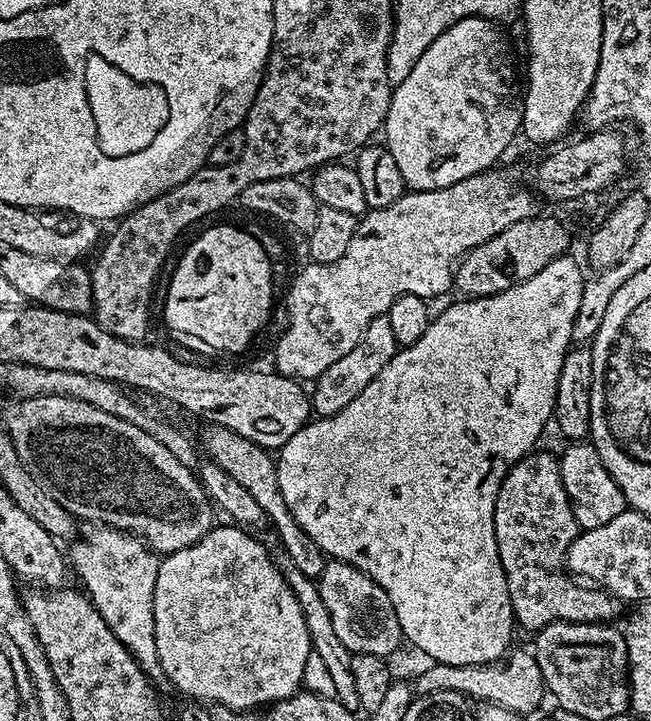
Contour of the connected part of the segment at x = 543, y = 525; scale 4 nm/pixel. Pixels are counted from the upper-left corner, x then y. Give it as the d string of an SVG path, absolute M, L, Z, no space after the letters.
M540 451L529 452L509 470L494 506L498 558L506 574L515 623L529 634L551 623L608 624L615 621L622 602L599 586L577 582L566 571L568 547L582 530L574 518L566 486L562 486L559 459Z

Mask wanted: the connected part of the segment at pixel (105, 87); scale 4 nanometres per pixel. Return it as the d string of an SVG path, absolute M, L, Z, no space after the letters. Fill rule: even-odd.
M92 60L88 66L88 94L92 102L92 110L98 122L98 134L102 148L108 154L132 154L132 152L144 152L160 140L160 132L168 128L166 122L160 121L166 118L166 100L164 100L164 87L156 84L153 78L142 76L138 82L130 82L124 78L118 70L108 66L102 60ZM137 120L140 125L136 133L131 136L128 133L128 123Z

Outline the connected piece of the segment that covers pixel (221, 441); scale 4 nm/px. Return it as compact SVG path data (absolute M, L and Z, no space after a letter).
M211 425L202 438L202 446L206 456L213 460L222 470L230 474L240 486L248 489L254 500L263 508L267 521L273 524L278 538L289 558L291 567L302 571L307 577L319 579L324 569L326 557L316 542L300 526L286 506L286 500L282 498L281 487L278 486L278 476L275 459L271 453L249 439L242 438L229 428Z

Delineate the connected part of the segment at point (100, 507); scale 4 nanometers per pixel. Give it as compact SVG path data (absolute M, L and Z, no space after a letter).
M35 397L10 404L6 427L18 458L22 458L43 488L70 515L139 536L157 554L177 552L197 544L214 527L214 505L204 493L197 473L178 462L158 438L78 398Z

